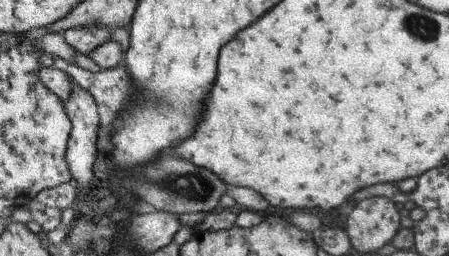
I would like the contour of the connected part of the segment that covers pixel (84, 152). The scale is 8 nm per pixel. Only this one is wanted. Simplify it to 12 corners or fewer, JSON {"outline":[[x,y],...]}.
{"outline":[[75,81],[64,104],[73,126],[67,162],[87,187],[100,125],[92,94]]}

